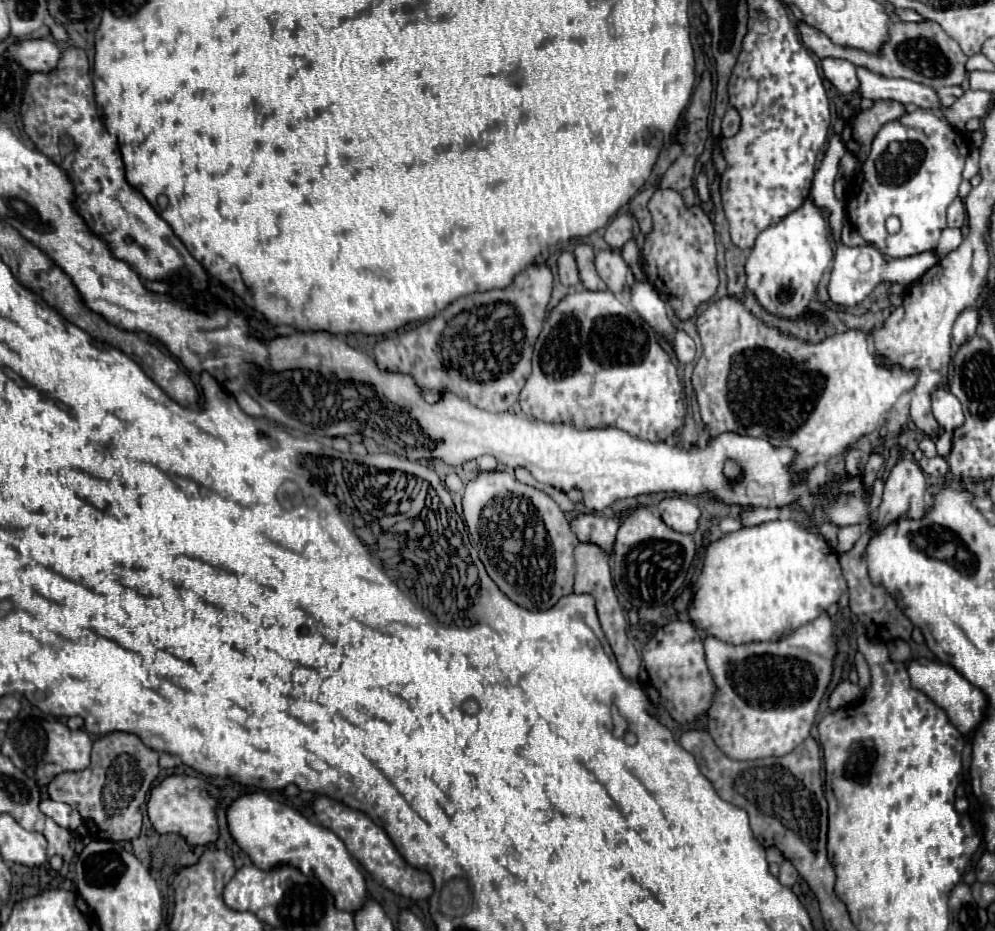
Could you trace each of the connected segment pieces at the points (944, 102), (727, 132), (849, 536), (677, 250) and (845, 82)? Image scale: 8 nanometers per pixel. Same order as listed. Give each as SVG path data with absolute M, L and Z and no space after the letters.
M947 86L947 88L939 88L939 90L935 90L935 92L937 92L939 104L941 104L943 108L951 106L951 104L963 94L963 90L961 90L959 86Z
M729 108L725 118L723 118L723 136L735 136L739 132L739 124L741 124L741 118L739 118L739 112L735 108Z
M855 524L855 526L845 526L839 530L839 536L837 536L837 552L839 554L845 554L853 548L853 544L859 540L863 532L863 524Z
M671 188L655 190L649 200L649 212L653 216L653 230L645 234L641 260L643 272L657 290L661 276L661 294L671 304L679 320L695 318L697 308L703 302L709 302L719 286L713 222L701 206L685 206L681 194Z
M823 58L821 60L821 68L825 78L843 94L851 94L855 92L855 88L859 88L857 76L855 76L855 64L851 64L849 60L843 58Z

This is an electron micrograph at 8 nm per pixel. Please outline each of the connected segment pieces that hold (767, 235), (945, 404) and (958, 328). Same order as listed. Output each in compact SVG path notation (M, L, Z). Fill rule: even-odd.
M805 200L801 208L757 236L757 242L745 264L747 288L755 294L757 302L773 316L789 320L815 318L817 314L811 312L807 304L813 300L817 284L831 258L833 246L829 224L823 218L821 210L813 206L811 200Z
M939 388L939 392L935 392L935 396L931 398L933 398L933 416L947 432L953 432L955 428L963 426L965 416L961 402L951 394L949 388Z
M967 308L967 310L957 318L957 322L955 322L955 326L953 326L953 342L955 342L957 346L969 342L969 340L973 338L975 330L977 330L977 324L979 324L977 312L975 312L973 308Z

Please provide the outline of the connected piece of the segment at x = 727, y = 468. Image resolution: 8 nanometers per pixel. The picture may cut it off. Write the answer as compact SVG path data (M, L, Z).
M727 460L725 466L723 466L723 474L727 476L727 480L739 482L743 478L743 468L735 460Z

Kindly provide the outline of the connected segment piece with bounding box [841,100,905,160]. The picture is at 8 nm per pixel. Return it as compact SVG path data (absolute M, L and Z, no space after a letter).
M877 100L869 110L853 114L841 132L841 140L857 158L865 160L871 150L871 140L879 128L891 120L897 120L905 114L905 106L893 100Z

